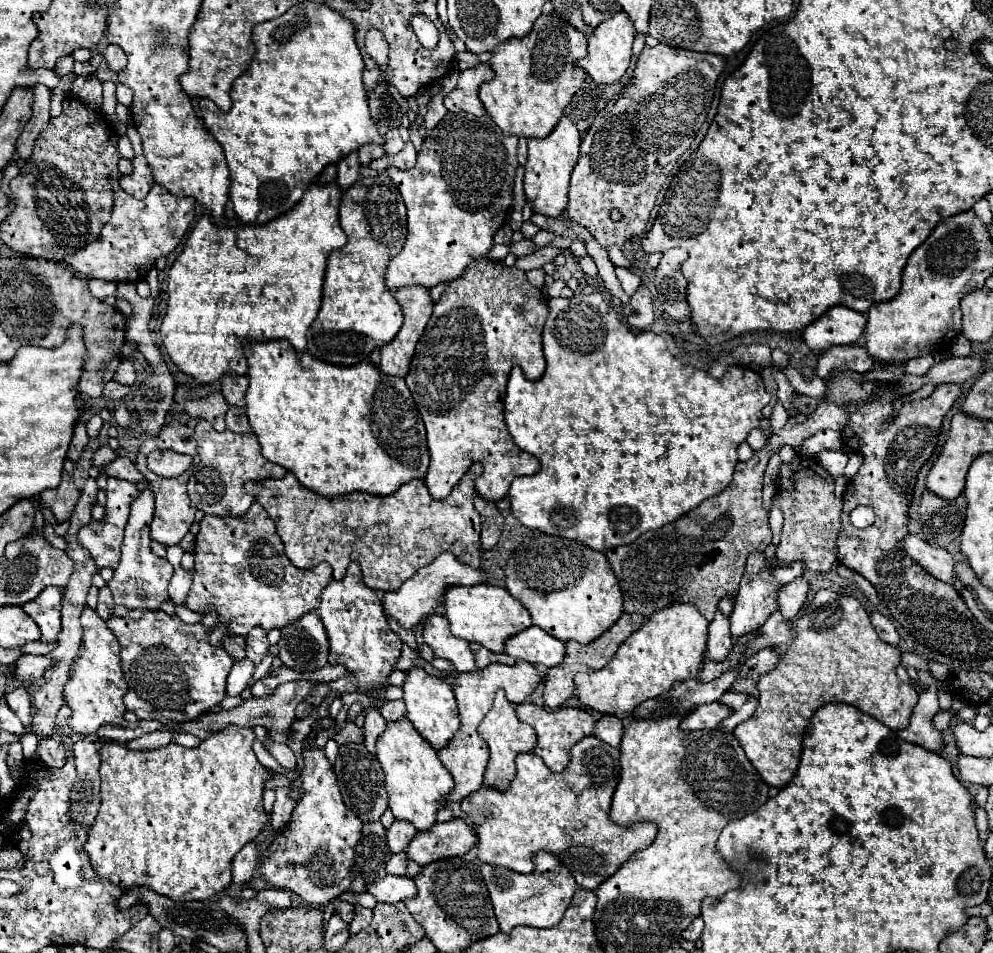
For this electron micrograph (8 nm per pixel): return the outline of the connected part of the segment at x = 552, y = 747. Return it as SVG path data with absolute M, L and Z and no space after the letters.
M523 702L517 708L517 718L529 726L535 728L537 732L537 746L533 750L533 754L537 754L539 758L545 760L545 764L553 770L553 772L563 772L571 760L571 748L585 736L593 734L593 728L597 724L597 720L593 718L591 722L591 714L583 708L559 708L559 710L549 710L543 706L537 706L533 702Z

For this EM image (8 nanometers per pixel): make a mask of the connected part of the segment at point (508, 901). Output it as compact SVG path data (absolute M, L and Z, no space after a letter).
M539 852L535 856L535 870L531 874L519 874L515 870L493 864L481 864L481 874L487 884L501 932L507 934L521 924L533 928L553 928L563 918L577 890L571 872L559 862L559 858L555 858L549 852Z

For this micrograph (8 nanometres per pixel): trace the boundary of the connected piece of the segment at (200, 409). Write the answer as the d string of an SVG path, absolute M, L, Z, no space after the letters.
M179 386L177 392L177 404L191 416L197 420L207 420L217 432L225 430L225 412L229 410L223 394L219 392L211 392L205 400L189 400L187 388Z

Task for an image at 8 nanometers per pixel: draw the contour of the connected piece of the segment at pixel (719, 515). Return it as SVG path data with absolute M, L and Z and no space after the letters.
M823 398L819 408L815 410L815 414L811 418L807 416L795 416L795 418L789 418L787 424L773 432L771 438L769 438L769 444L755 452L751 460L747 462L739 462L735 466L735 474L733 474L733 480L731 484L717 496L713 498L707 498L701 506L693 508L691 512L687 512L685 516L681 516L679 520L667 524L667 526L661 526L653 532L647 532L643 536L639 536L633 544L627 544L627 546L617 546L617 548L611 548L605 552L617 580L619 580L619 588L621 588L621 594L623 594L623 600L625 600L625 612L639 612L643 614L645 618L653 616L655 612L671 606L671 604L677 604L677 602L685 602L685 604L693 604L697 606L697 610L707 618L707 620L713 620L715 612L717 612L717 602L727 596L727 594L735 594L737 588L739 588L739 582L741 582L741 576L745 572L745 558L751 550L765 550L765 546L769 546L769 540L771 540L771 530L769 530L769 524L767 524L767 510L763 506L763 498L761 498L761 488L763 488L763 472L765 472L765 466L769 462L769 458L773 454L779 452L781 446L799 446L799 442L803 442L805 438L813 436L815 432L823 430L823 428L833 428L837 432L841 432L841 428L845 426L845 420L847 420L847 414L853 410L855 406L849 406L849 410L843 410L839 408L837 404L831 404L831 400Z

